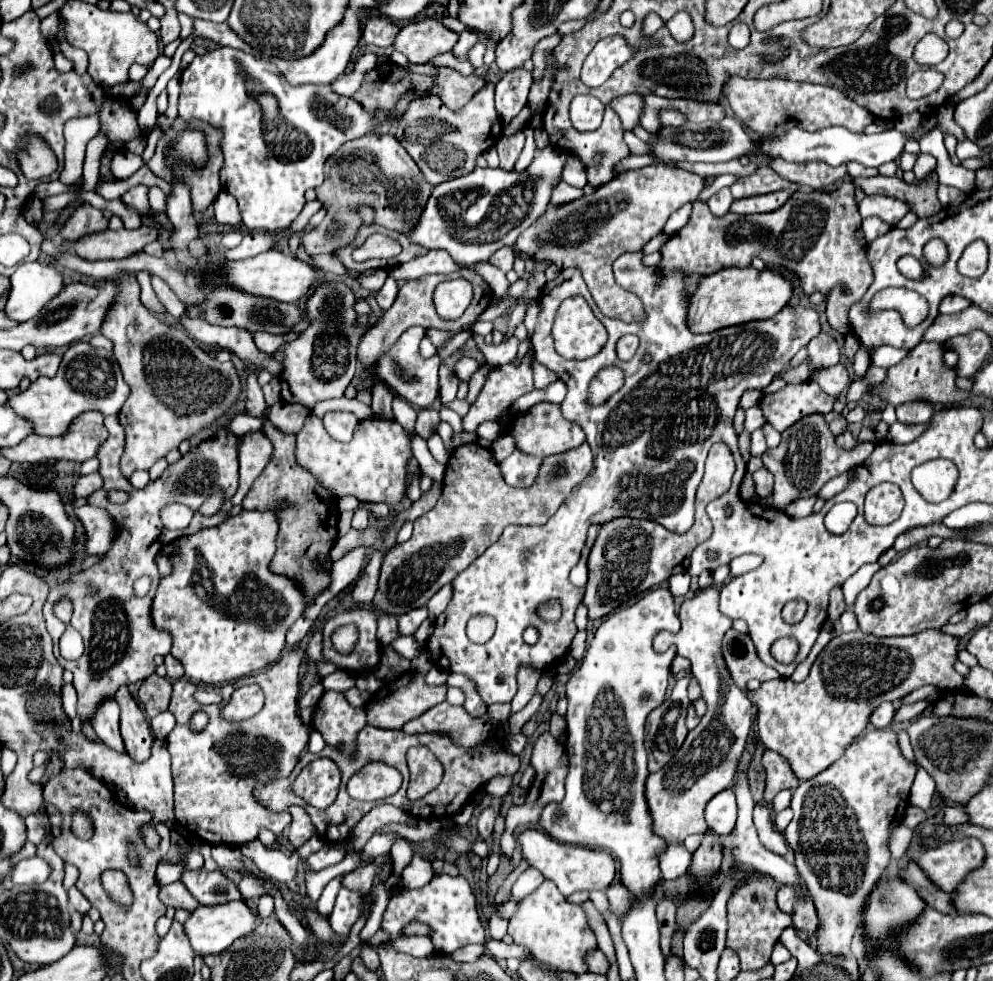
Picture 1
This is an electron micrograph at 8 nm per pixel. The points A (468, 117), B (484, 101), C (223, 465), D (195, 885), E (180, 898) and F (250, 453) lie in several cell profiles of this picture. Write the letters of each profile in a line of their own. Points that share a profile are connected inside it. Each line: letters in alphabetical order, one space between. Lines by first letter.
A B
C
D
E
F

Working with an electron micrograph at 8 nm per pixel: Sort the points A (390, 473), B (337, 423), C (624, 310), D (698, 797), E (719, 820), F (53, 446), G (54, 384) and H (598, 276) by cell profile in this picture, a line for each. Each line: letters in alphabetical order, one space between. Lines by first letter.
A
B
C H
D
E
F
G

